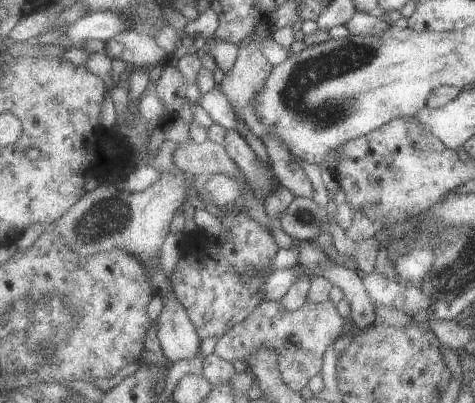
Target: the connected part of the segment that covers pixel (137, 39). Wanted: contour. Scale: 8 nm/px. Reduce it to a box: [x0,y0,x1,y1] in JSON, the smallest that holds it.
[106,29,168,69]

